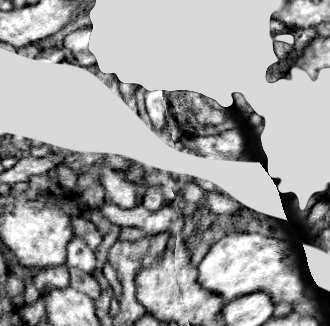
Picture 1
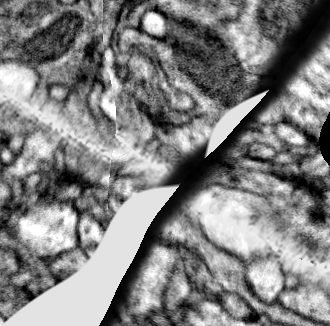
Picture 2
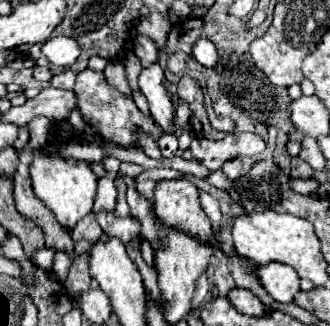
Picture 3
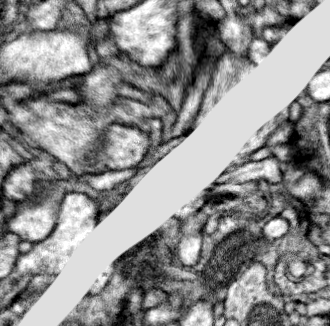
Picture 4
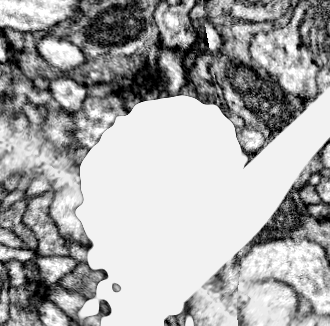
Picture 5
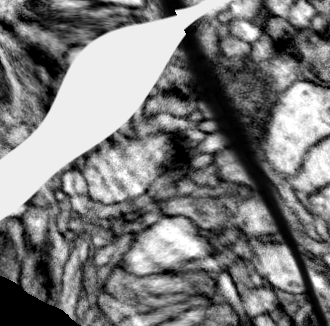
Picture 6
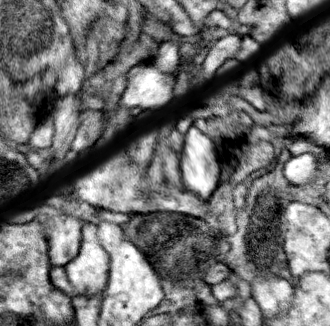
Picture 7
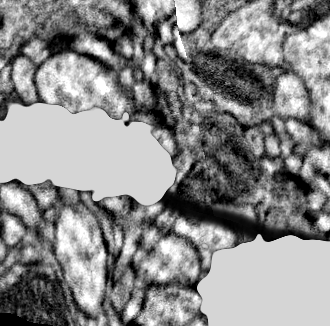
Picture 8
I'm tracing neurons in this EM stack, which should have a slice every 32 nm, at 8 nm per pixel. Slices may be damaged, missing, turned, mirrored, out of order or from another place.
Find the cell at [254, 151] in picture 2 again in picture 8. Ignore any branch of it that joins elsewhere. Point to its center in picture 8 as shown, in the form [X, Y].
[256, 137]

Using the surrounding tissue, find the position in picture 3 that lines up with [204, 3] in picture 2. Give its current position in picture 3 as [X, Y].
[244, 27]

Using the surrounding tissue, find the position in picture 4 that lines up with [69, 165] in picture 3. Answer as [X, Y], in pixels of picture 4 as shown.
[170, 29]

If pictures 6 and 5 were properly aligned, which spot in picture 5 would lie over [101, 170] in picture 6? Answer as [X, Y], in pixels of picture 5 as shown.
[107, 116]

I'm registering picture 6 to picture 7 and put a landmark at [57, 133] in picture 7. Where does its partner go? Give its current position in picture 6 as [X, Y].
[257, 308]

